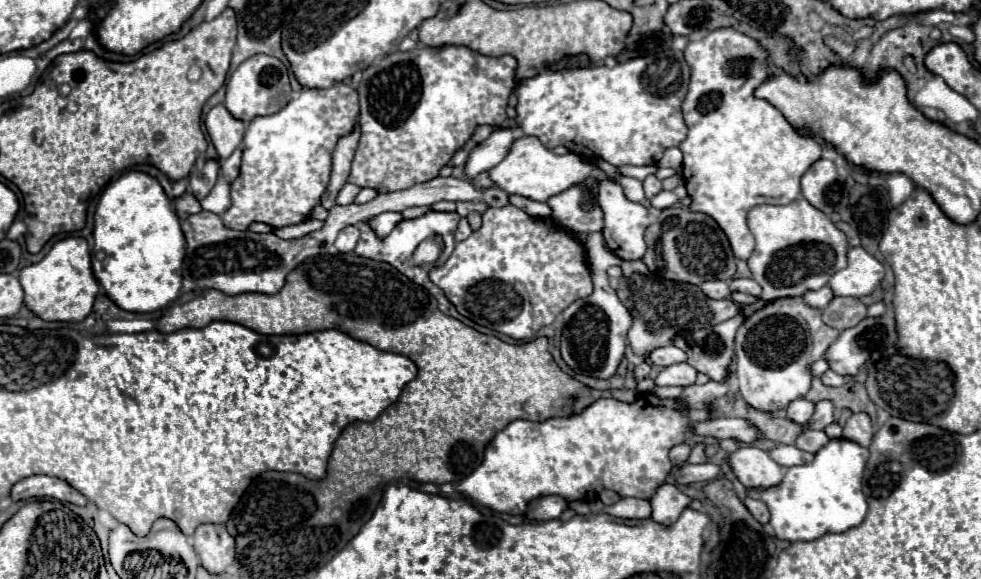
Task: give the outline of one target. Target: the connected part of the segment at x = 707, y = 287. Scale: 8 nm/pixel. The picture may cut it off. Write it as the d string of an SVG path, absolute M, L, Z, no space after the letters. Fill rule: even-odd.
M711 279L711 281L705 281L699 285L701 291L711 297L711 299L727 299L731 297L731 291L729 291L729 285L725 281L719 281L719 279Z

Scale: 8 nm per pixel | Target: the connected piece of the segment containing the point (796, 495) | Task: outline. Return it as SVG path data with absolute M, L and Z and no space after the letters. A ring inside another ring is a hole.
M831 439L815 453L815 459L805 465L789 467L777 487L747 489L749 497L765 501L777 539L813 541L825 533L843 533L859 525L867 515L867 501L861 491L861 479L869 451L847 439Z

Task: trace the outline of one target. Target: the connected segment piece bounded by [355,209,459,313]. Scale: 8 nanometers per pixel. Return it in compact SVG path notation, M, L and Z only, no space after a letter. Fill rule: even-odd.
M427 211L425 215L421 215L421 217L417 217L417 219L403 219L385 239L379 239L377 235L375 235L375 231L369 227L369 221L361 221L361 223L357 223L357 227L359 227L359 231L361 231L361 237L359 237L359 243L357 243L357 247L355 247L355 253L357 255L361 255L361 257L369 257L369 259L375 259L375 261L385 261L385 263L391 263L393 267L397 267L403 275L407 275L413 283L417 283L417 285L421 285L421 287L425 287L437 301L439 301L439 307L441 307L441 311L443 313L447 313L449 311L449 299L443 295L443 291L433 283L433 281L429 281L429 269L431 269L431 265L413 265L411 263L411 257L413 257L413 251L417 249L417 245L423 241L423 239L427 239L427 237L433 237L433 235L441 235L441 239L443 239L443 251L441 251L441 263L451 255L451 251L453 251L453 245L455 245L455 239L453 239L453 233L455 233L455 229L457 229L457 223L459 223L459 215L457 213L439 213L439 211Z

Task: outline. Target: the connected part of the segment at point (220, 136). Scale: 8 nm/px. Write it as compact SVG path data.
M221 103L211 107L207 113L205 127L221 159L227 159L239 147L245 133L245 123L241 123L241 119L233 119L233 115L229 115L227 107Z

